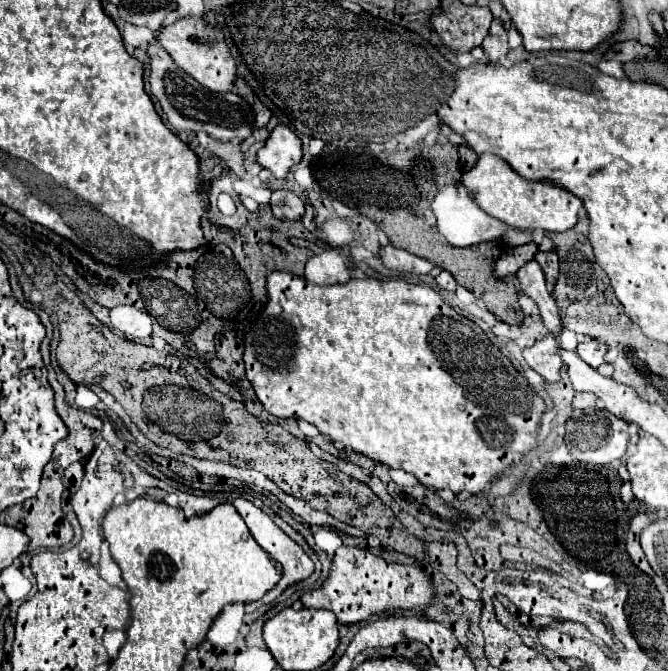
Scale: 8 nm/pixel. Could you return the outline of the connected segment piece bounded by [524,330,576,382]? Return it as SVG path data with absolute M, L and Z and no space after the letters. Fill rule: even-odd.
M564 332L560 338L552 338L546 336L542 340L538 340L534 346L524 348L524 360L526 364L536 370L540 376L544 376L548 382L556 382L560 380L560 366L562 360L558 356L558 346L564 348L576 348L576 340L572 332Z

